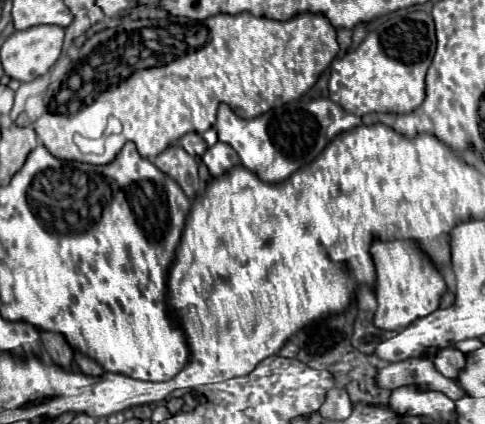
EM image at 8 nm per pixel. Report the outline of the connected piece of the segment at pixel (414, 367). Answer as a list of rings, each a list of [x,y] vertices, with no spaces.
[[[409,358],[409,360],[393,362],[387,368],[379,370],[377,384],[389,390],[415,384],[421,390],[443,392],[451,400],[459,400],[465,394],[455,380],[449,380],[443,374],[439,374],[429,358]]]

